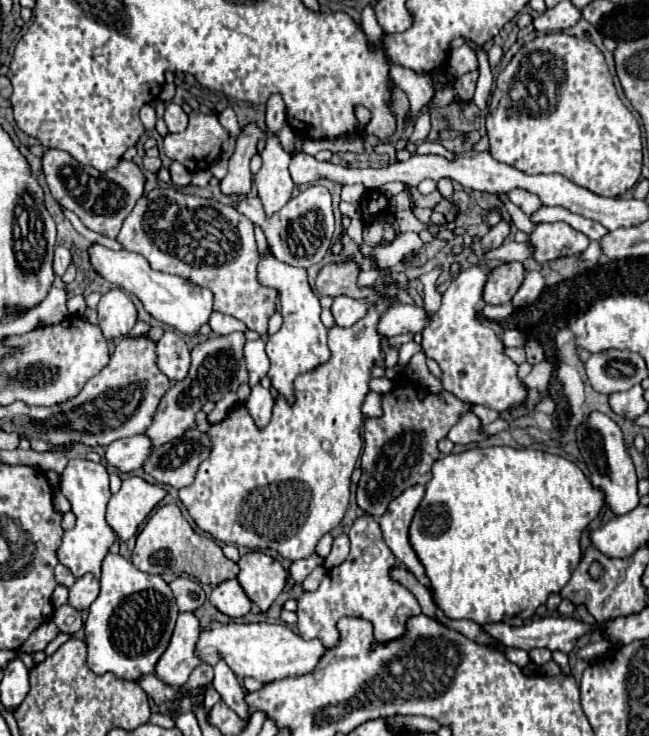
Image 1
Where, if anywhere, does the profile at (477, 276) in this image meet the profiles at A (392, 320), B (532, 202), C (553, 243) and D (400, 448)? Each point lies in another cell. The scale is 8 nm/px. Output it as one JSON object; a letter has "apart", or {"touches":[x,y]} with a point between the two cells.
{"A":{"touches":[427,324]},"B":"apart","C":"apart","D":{"touches":[457,397]}}

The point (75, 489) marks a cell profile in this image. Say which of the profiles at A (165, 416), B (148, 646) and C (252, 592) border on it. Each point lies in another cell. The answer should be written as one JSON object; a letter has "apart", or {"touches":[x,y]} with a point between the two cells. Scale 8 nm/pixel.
{"A":"apart","B":{"touches":[101,564]},"C":"apart"}

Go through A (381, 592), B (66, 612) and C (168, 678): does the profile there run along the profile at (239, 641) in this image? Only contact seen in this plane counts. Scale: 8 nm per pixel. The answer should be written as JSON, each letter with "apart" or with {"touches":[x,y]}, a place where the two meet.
{"A":{"touches":[310,639]},"B":"apart","C":{"touches":[194,648]}}

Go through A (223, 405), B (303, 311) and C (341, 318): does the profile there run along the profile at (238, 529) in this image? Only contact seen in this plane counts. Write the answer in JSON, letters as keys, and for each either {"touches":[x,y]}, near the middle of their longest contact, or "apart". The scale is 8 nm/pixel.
{"A":{"touches":[226,415]},"B":{"touches":[307,371]},"C":{"touches":[355,299]}}

